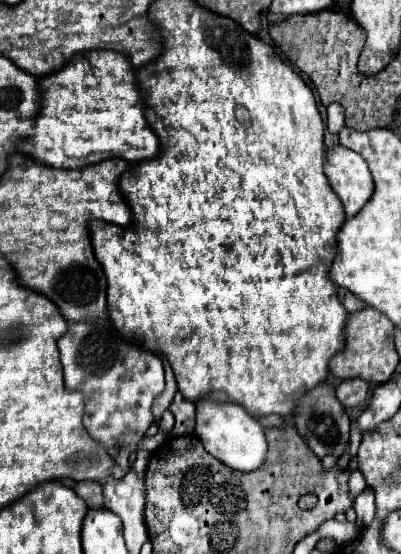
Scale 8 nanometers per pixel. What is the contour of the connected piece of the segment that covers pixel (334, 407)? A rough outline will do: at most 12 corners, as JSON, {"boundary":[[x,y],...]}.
{"boundary":[[321,384],[305,394],[295,428],[317,458],[341,458],[351,422]]}

